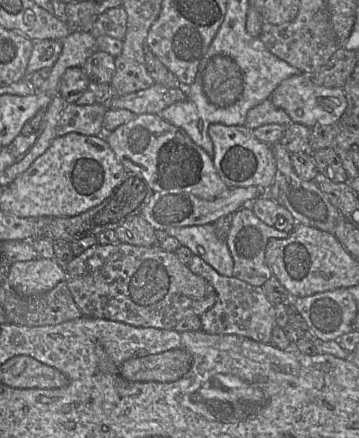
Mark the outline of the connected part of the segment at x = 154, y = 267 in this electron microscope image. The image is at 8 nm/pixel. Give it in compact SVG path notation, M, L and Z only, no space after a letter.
M98 243L71 260L65 269L65 281L83 316L123 322L135 327L174 329L183 318L201 316L216 302L216 291L208 281L193 273L188 265L178 259L176 253L155 246Z

